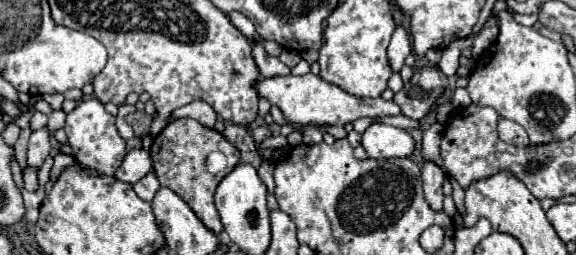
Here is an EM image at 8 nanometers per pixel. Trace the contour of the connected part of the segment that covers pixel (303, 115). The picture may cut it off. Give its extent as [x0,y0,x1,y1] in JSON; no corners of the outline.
[254,72,400,126]

